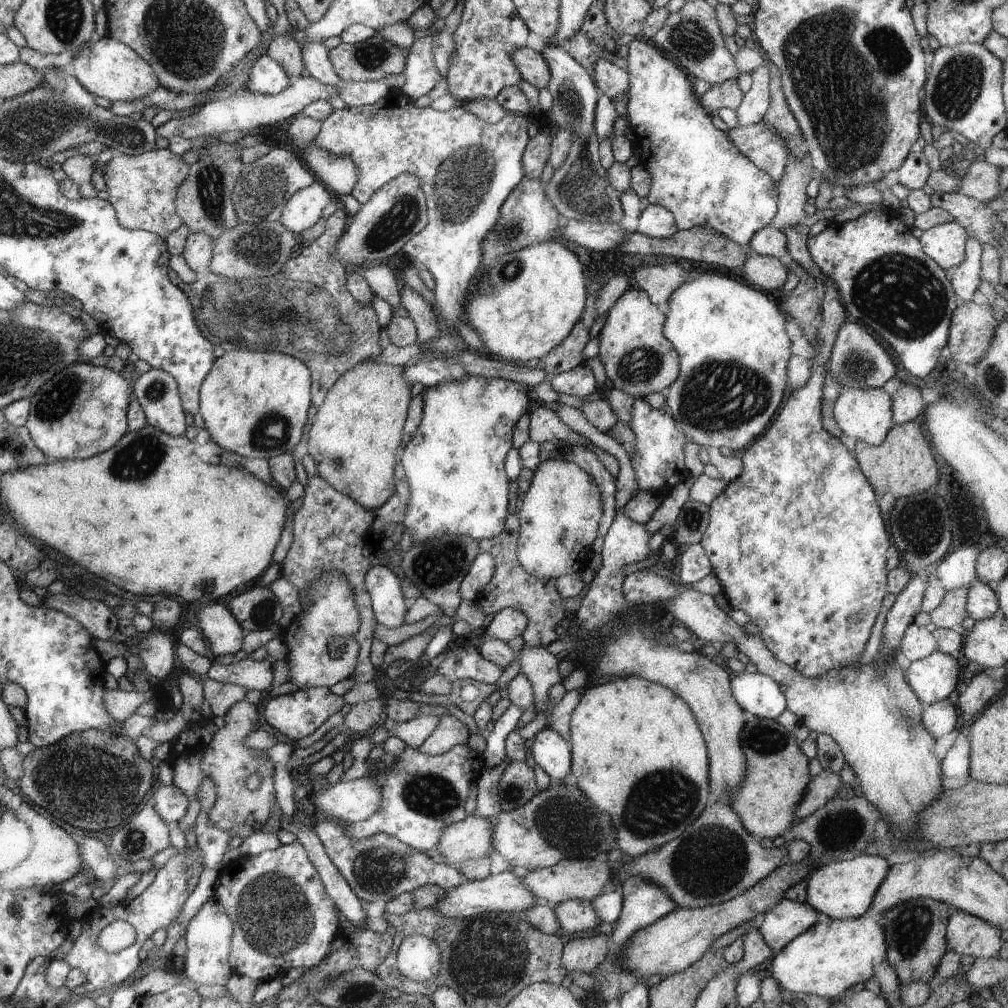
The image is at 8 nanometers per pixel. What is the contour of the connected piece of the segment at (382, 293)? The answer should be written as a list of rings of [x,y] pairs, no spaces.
[[[363,266],[359,274],[369,284],[371,292],[391,306],[393,316],[397,316],[397,308],[401,306],[401,280],[387,266]]]

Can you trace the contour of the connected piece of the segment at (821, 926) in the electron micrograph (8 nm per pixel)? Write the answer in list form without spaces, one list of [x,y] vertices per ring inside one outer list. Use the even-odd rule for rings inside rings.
[[[857,916],[849,920],[833,920],[833,918],[819,918],[807,932],[793,938],[775,958],[771,960],[771,974],[783,988],[791,990],[793,996],[807,996],[815,994],[825,1000],[833,1000],[847,992],[857,982],[867,982],[875,976],[873,968],[887,960],[887,942],[885,942],[885,928],[881,922],[873,922],[867,916]]]

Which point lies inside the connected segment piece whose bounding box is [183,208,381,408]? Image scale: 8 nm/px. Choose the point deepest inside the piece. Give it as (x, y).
(305, 311)

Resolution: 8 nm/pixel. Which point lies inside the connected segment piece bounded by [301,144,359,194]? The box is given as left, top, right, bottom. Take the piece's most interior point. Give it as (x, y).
(339, 174)

